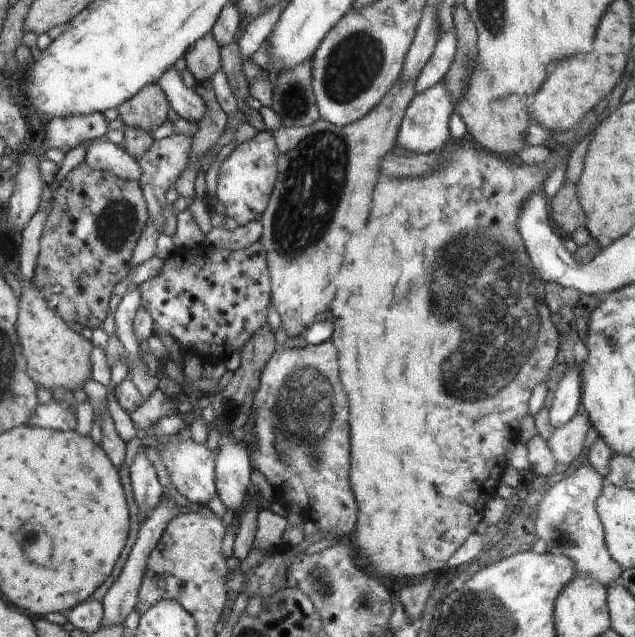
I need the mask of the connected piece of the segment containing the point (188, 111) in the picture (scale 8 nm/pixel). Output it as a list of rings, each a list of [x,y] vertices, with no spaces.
[[[173,66],[161,75],[157,84],[165,92],[170,107],[179,115],[179,118],[190,123],[198,123],[205,118],[207,107],[195,89],[185,87],[182,77],[183,73],[179,73]]]

